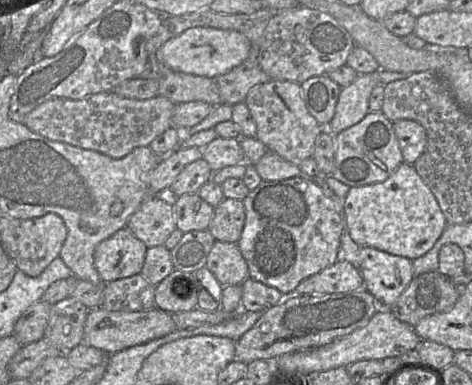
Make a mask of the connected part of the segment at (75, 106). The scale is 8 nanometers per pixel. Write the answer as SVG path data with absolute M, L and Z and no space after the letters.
M113 91L90 95L81 100L52 98L37 106L23 119L23 124L31 131L53 141L66 142L86 150L95 150L111 158L119 159L132 150L149 144L165 130L174 127L172 113L175 104L165 96L137 100L124 98Z

